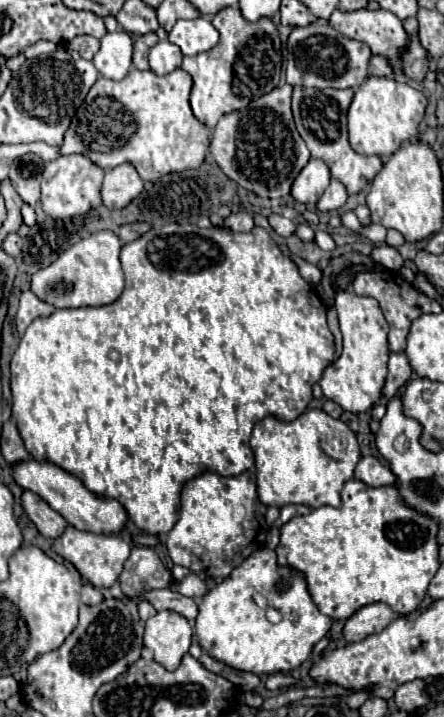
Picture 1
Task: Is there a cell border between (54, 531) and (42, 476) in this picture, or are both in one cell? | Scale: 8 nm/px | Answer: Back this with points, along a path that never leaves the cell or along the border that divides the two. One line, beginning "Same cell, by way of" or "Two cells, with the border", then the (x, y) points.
Two cells, with the border (22, 489), (28, 489), (33, 491), (33, 493), (37, 493), (59, 515), (62, 515), (68, 524)

